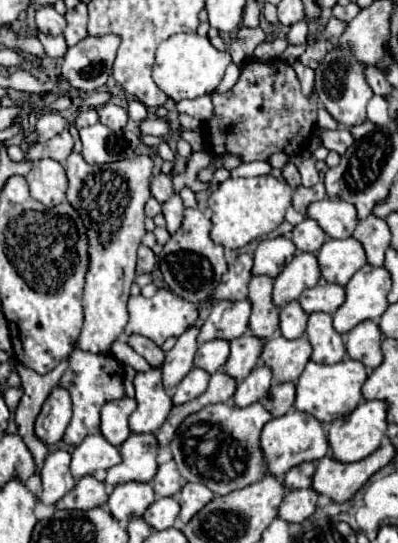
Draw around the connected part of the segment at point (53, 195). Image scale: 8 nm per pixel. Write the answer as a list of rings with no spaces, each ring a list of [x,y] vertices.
[[[39,159],[33,163],[31,171],[25,175],[31,197],[45,207],[55,207],[65,201],[67,191],[67,175],[59,161]]]

